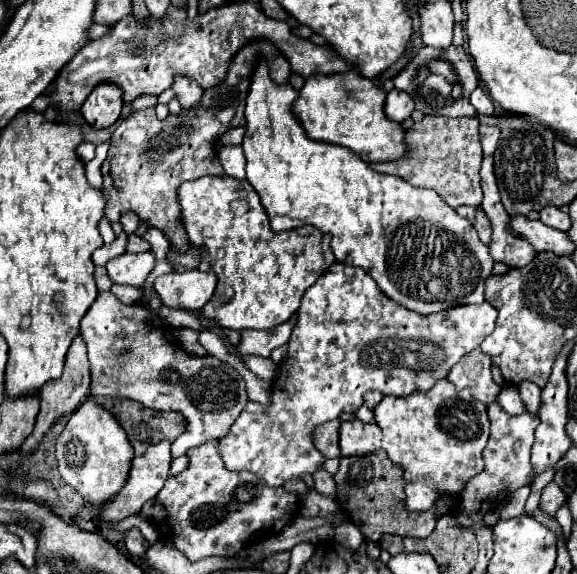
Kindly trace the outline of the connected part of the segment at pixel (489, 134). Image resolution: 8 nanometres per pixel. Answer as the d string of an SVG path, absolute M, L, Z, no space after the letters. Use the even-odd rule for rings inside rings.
M481 125L481 127L479 127L479 135L481 135L481 145L483 145L483 155L491 155L491 153L497 149L499 127Z

